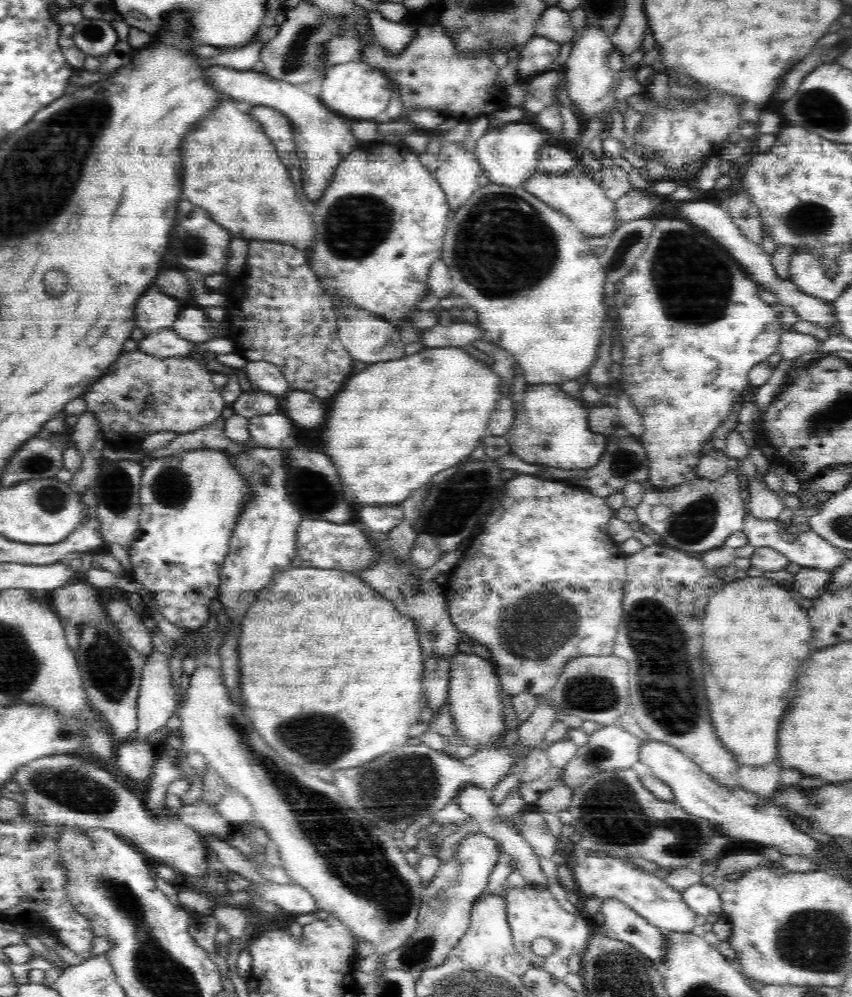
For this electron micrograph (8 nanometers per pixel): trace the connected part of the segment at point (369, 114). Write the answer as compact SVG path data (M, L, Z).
M350 61L328 67L321 84L321 102L329 111L341 116L346 121L348 116L354 120L380 120L385 118L386 109L392 91L388 88L389 80L383 73L364 61Z

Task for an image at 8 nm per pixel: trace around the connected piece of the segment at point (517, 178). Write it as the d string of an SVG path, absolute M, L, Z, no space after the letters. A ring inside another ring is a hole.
M506 123L500 130L486 130L474 146L474 155L491 182L518 186L538 172L539 154L547 139L547 134L536 130L531 124Z

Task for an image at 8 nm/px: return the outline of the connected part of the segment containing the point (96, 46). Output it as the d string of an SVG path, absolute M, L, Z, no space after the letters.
M85 18L75 24L74 41L87 57L98 57L116 46L118 34L108 22Z

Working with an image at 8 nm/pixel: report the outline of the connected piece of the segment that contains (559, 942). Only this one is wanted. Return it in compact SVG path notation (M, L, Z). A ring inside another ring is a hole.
M530 886L524 888L505 887L505 912L507 912L511 933L514 934L513 948L515 951L522 954L524 960L530 960L530 964L536 964L539 968L552 974L557 980L564 981L569 974L570 956L584 953L592 937L592 930L586 922L586 917L562 909L549 889L539 891ZM541 936L550 939L556 945L556 951L544 958L532 954L531 949L532 942Z

